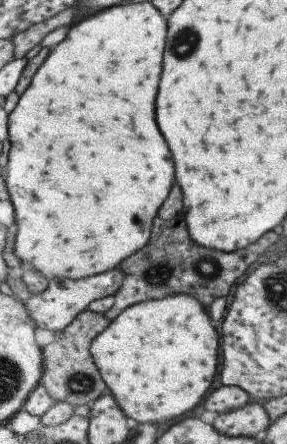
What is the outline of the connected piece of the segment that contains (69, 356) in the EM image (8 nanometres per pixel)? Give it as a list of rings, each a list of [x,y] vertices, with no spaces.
[[[89,308],[81,312],[68,328],[54,334],[54,340],[44,346],[45,371],[41,384],[44,385],[55,402],[69,402],[74,406],[91,406],[108,392],[109,386],[102,378],[98,365],[94,362],[91,347],[93,340],[109,326],[111,321],[105,313],[97,313]]]

